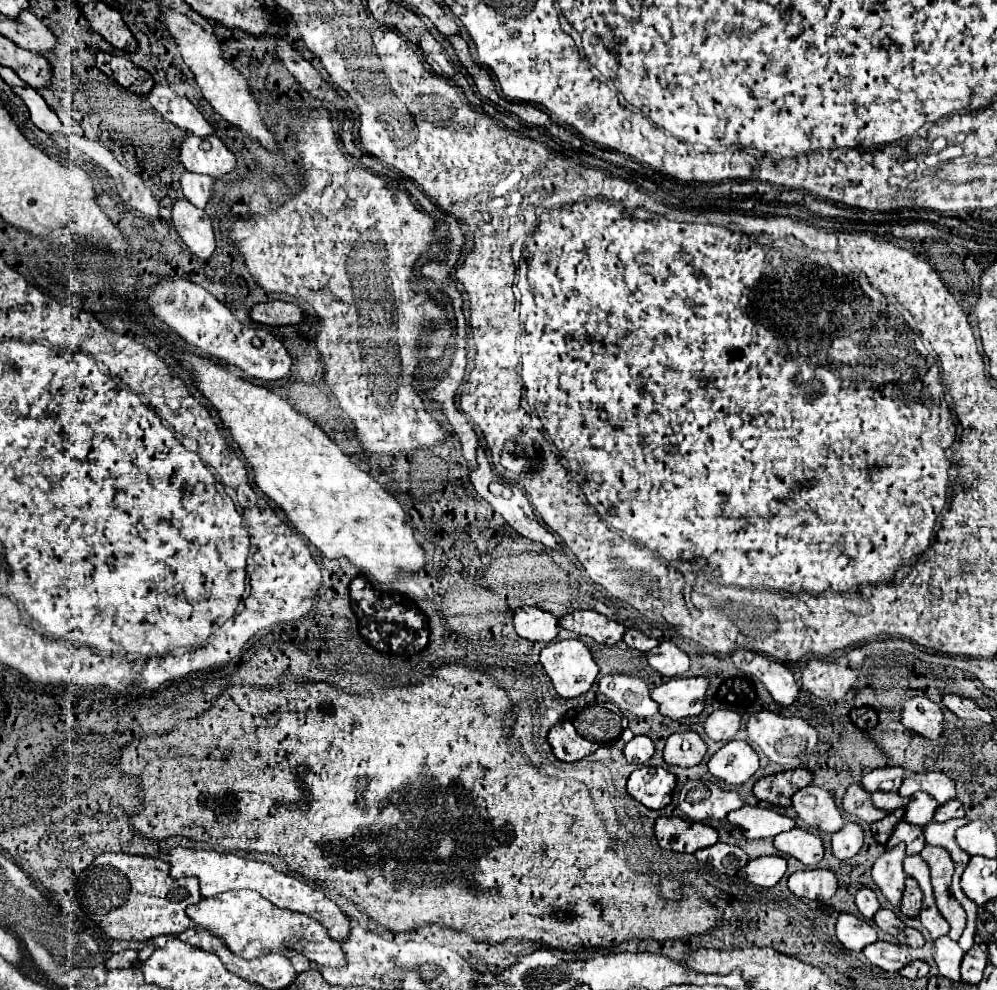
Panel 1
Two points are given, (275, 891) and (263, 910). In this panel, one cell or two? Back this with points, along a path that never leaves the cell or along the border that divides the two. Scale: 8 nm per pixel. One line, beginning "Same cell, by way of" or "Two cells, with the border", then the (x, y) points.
Two cells, with the border (229, 891), (238, 890), (238, 888), (248, 888), (248, 890), (259, 893), (261, 897), (270, 901), (279, 909), (286, 909), (307, 916)

